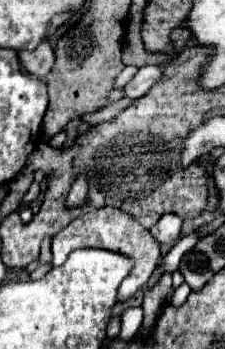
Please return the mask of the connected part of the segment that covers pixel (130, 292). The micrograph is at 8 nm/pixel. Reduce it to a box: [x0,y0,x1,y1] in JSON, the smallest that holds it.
[51,207,161,301]

